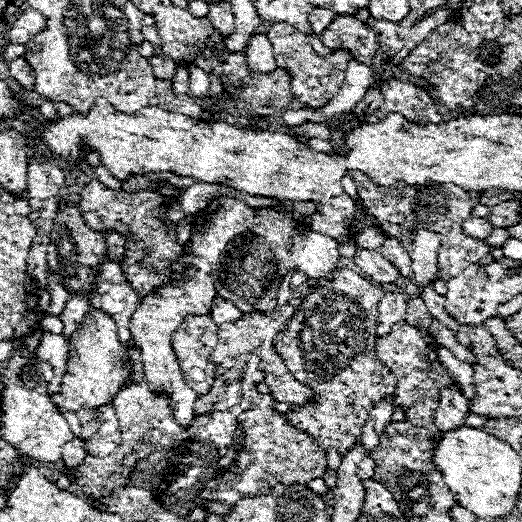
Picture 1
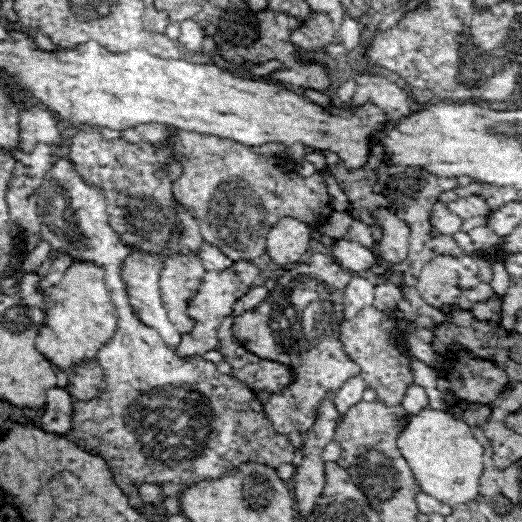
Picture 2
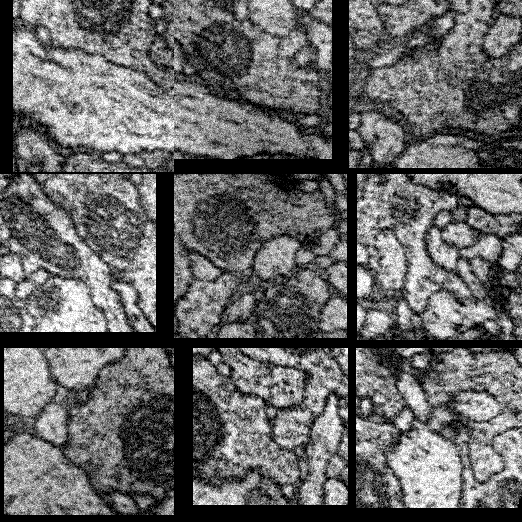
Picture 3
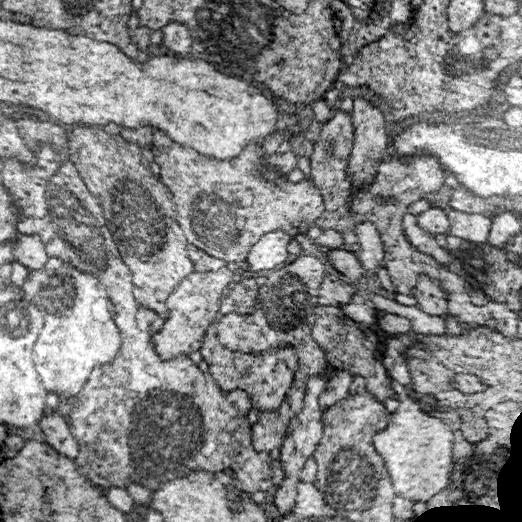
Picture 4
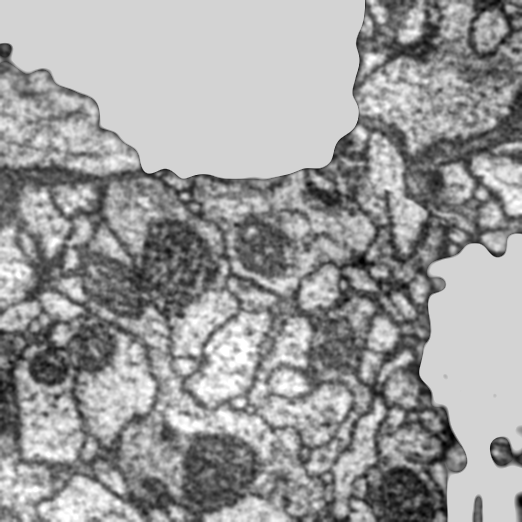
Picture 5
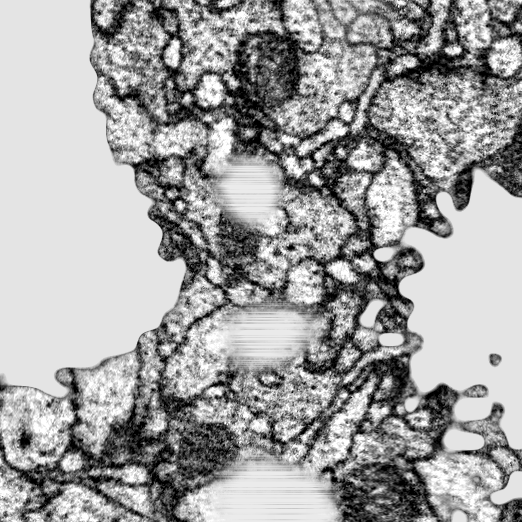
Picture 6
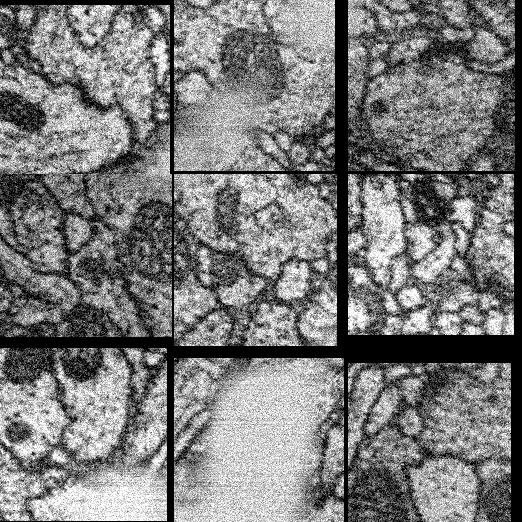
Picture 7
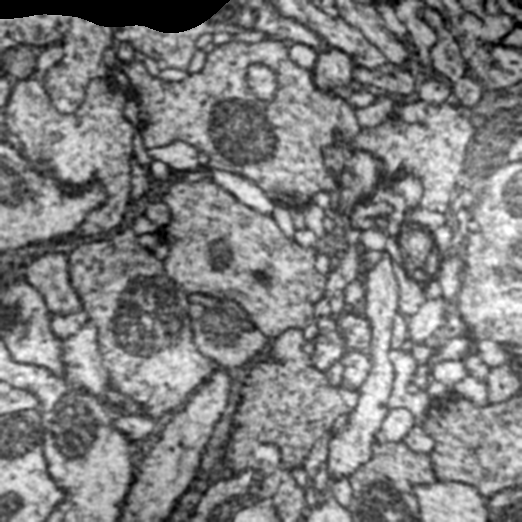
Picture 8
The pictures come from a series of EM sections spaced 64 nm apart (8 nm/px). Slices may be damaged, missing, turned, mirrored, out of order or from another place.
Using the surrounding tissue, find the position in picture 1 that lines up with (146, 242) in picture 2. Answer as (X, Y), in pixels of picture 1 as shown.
(158, 297)

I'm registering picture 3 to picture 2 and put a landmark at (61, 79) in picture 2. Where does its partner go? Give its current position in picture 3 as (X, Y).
(61, 92)

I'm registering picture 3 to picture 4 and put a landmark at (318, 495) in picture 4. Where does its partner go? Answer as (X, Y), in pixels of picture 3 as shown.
(341, 488)

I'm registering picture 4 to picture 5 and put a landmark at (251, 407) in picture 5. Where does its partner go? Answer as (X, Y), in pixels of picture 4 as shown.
(205, 363)

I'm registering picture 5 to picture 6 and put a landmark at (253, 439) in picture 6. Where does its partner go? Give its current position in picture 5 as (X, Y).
(277, 452)

